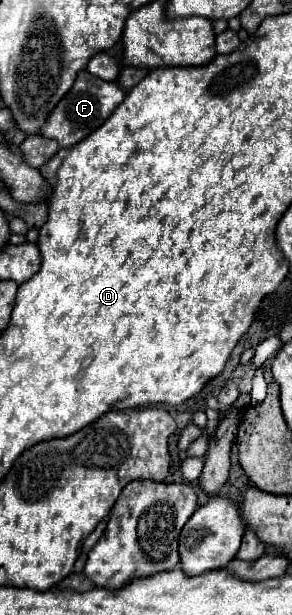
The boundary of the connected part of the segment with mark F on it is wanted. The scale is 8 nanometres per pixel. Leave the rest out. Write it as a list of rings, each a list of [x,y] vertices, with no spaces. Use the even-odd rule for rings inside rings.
[[[82,71],[76,77],[72,89],[64,95],[64,99],[52,111],[50,119],[46,121],[42,129],[42,135],[50,139],[54,137],[60,143],[60,147],[72,147],[84,137],[88,137],[92,131],[96,131],[108,119],[108,115],[122,103],[122,99],[124,99],[124,91],[120,89],[120,85],[102,81],[88,71]]]

